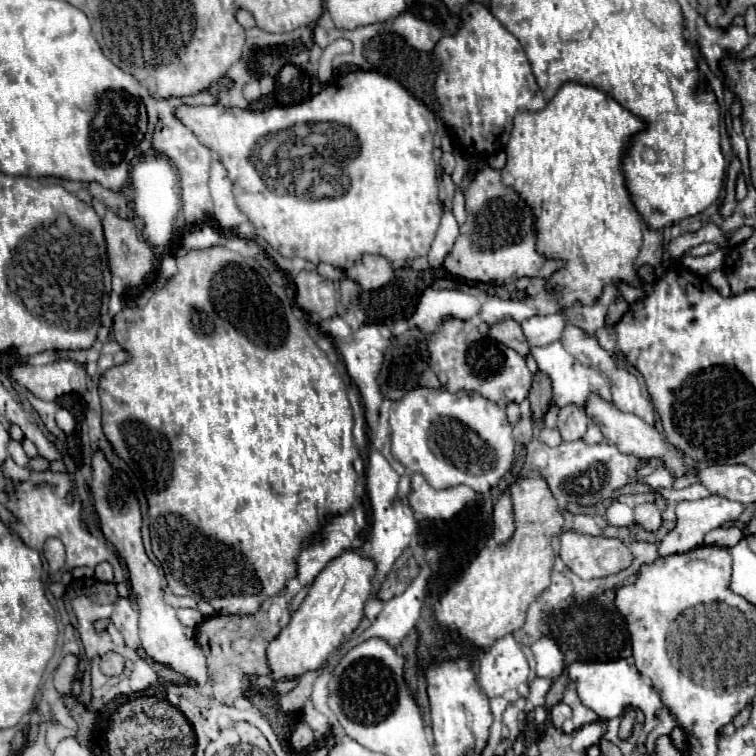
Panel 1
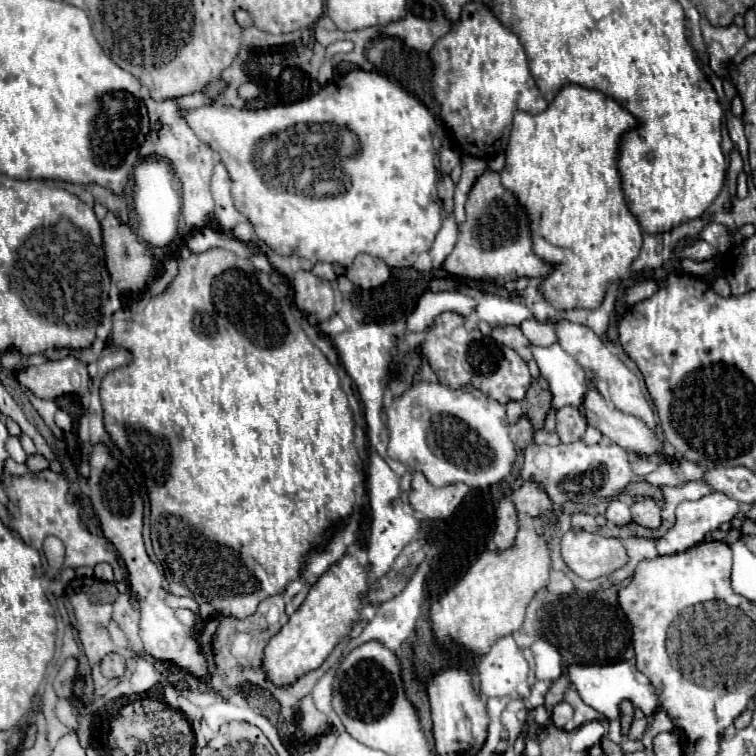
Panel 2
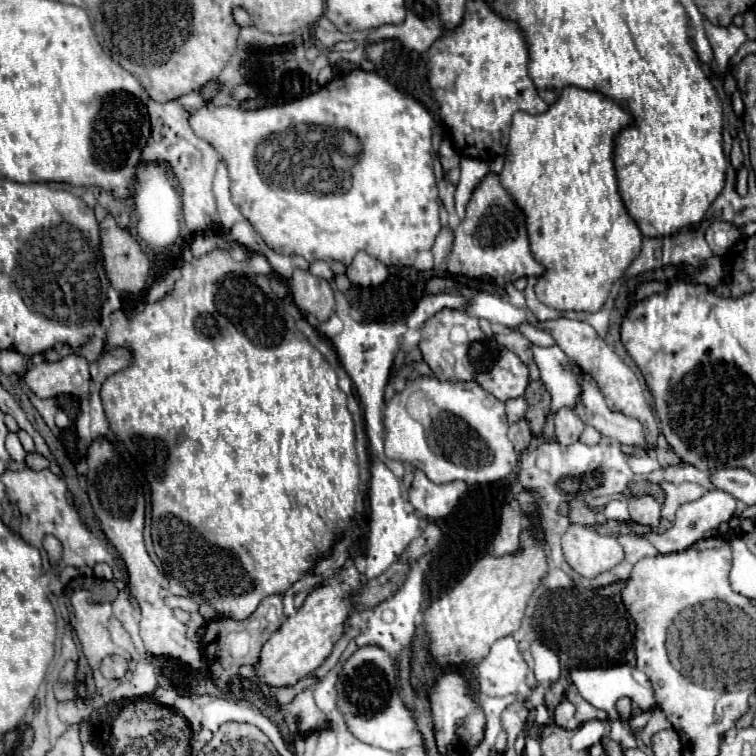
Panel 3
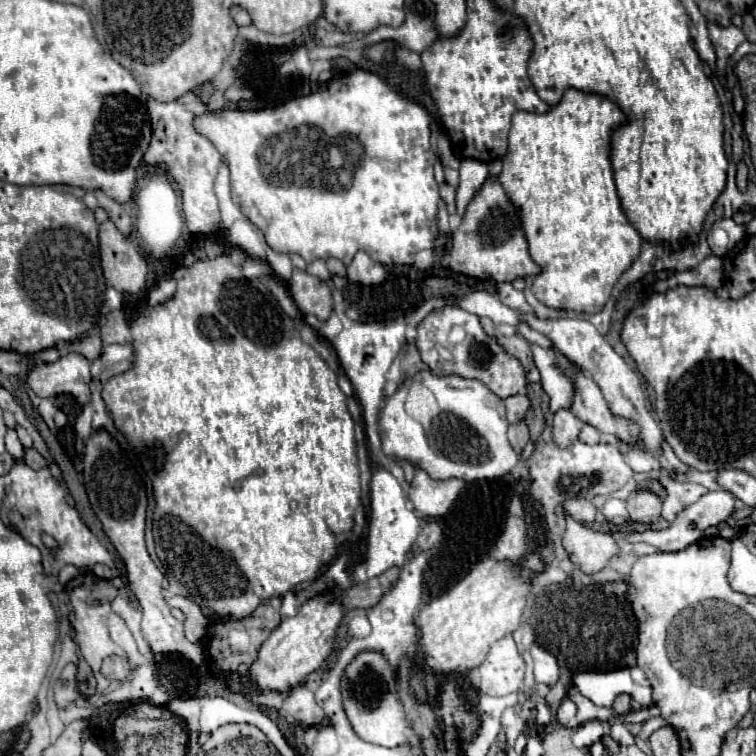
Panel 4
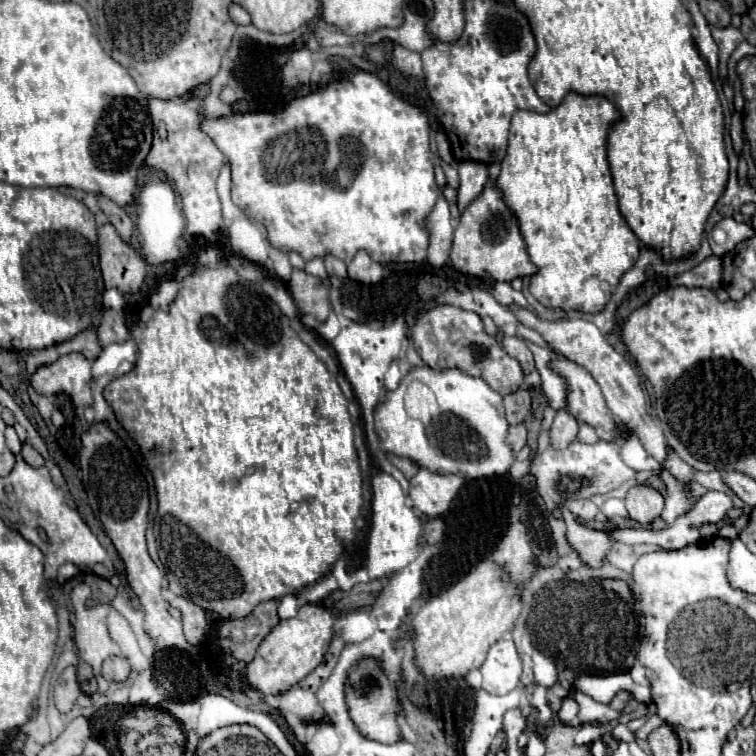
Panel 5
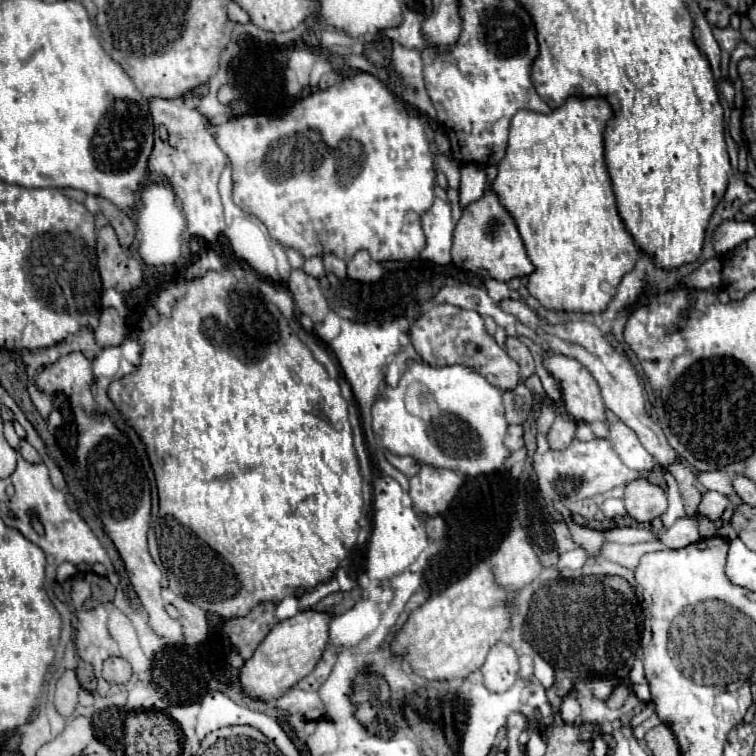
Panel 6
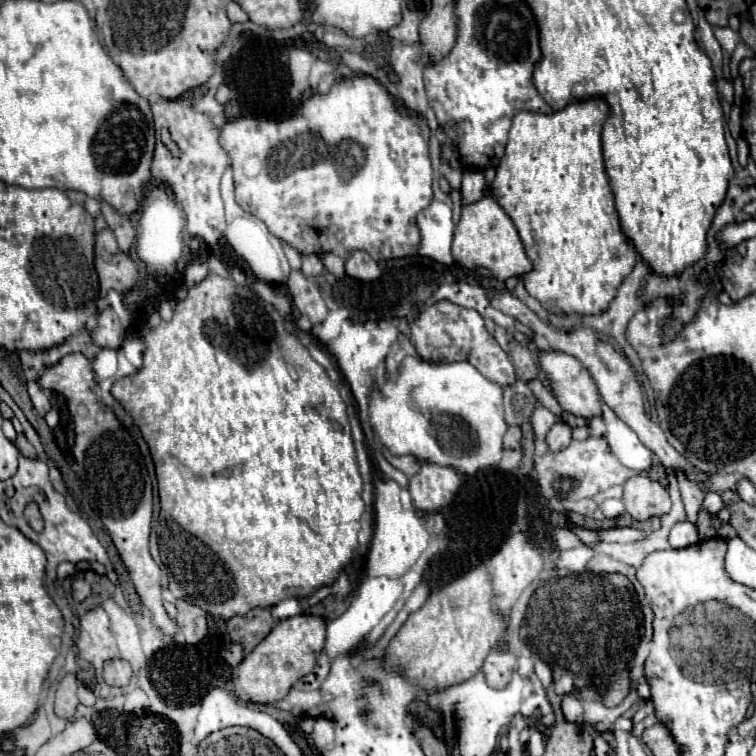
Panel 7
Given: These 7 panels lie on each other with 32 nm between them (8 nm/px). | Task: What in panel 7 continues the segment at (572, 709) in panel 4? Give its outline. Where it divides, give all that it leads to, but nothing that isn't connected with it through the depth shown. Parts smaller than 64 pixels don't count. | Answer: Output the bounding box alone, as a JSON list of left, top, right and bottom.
[561,693,583,723]

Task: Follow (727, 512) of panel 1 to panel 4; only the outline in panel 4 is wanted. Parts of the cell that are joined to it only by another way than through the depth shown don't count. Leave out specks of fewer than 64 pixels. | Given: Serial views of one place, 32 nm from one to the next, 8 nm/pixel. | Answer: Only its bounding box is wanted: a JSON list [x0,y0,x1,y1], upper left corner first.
[618,490,734,552]

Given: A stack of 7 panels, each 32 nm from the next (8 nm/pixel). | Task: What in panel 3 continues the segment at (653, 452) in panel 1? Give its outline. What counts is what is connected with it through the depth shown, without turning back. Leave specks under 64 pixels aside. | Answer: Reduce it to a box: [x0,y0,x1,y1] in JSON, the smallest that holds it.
[574,378,648,450]

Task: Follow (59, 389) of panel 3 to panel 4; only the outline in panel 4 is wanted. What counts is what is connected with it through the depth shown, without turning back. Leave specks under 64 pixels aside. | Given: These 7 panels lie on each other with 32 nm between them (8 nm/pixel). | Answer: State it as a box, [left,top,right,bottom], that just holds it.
[28,352,90,408]

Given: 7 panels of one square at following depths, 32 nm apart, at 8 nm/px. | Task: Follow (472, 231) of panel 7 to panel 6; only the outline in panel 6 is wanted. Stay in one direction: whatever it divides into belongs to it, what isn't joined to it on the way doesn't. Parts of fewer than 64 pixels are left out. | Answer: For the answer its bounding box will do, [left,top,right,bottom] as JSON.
[452,190,534,282]

